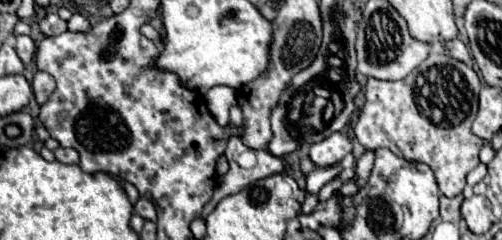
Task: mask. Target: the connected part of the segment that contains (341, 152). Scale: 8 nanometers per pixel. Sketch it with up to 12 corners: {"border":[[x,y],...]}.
{"border":[[335,132],[311,144],[309,158],[327,168],[351,152],[349,138]]}

